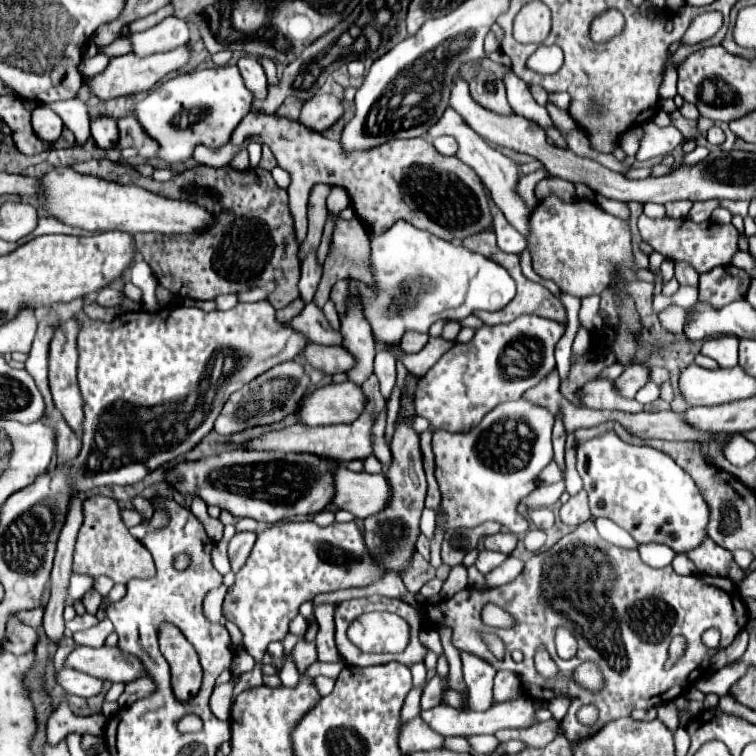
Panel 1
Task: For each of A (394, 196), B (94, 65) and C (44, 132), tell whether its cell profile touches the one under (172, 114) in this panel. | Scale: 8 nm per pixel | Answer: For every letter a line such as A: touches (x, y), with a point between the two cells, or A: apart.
A: touches (222, 144)
B: apart
C: apart

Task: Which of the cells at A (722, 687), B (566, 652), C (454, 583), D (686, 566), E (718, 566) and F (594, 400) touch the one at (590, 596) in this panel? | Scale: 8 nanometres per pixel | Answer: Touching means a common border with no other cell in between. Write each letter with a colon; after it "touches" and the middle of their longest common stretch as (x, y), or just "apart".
A: touches (700, 678)
B: touches (555, 645)
C: touches (455, 593)
D: touches (681, 574)
E: touches (713, 576)
F: apart

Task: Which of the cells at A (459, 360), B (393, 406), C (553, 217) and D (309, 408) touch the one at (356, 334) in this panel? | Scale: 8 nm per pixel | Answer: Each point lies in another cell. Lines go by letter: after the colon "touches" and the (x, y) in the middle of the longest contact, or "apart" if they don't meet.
A: apart
B: apart
C: apart
D: touches (354, 382)

